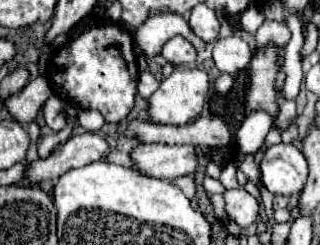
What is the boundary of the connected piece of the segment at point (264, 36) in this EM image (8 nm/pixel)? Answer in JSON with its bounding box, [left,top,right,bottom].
[255,19,291,49]

